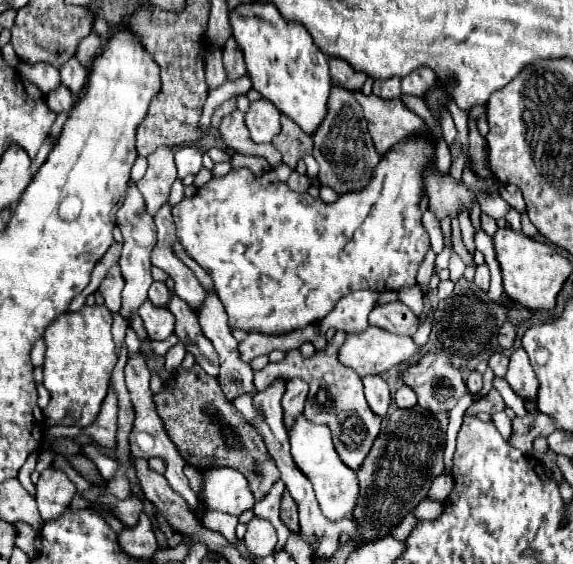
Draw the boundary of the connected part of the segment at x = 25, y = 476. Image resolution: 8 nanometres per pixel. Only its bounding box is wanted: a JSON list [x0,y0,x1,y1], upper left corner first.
[18,451,38,497]

